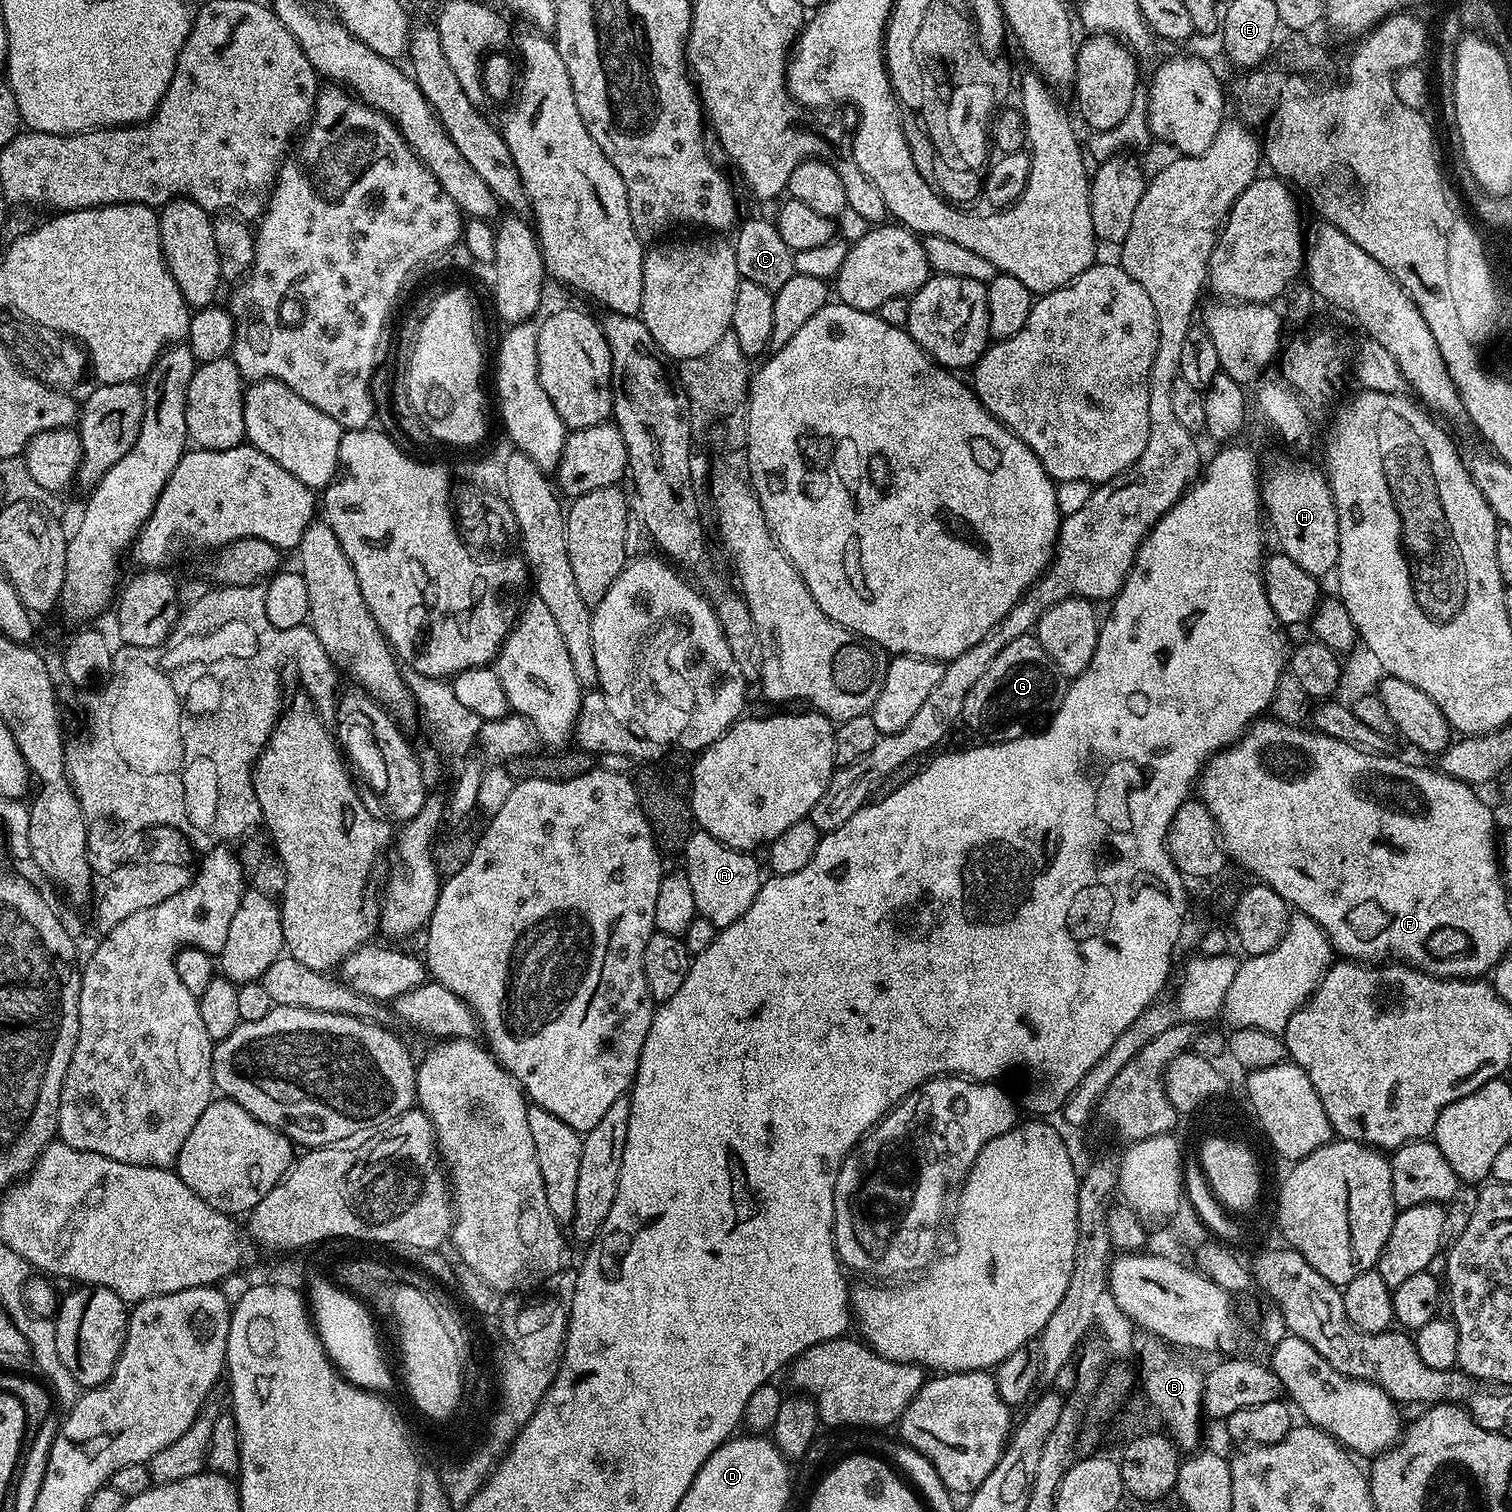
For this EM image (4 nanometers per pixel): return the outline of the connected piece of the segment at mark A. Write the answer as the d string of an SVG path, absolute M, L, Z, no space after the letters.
M703 830L693 831L682 853L682 870L690 878L697 916L701 916L719 930L738 922L754 902L762 883L760 864L752 852L731 848Z

